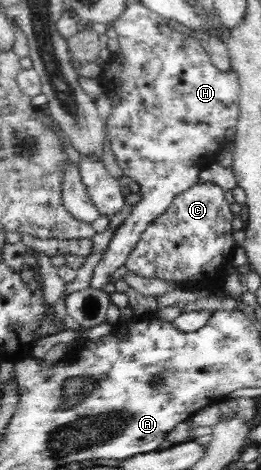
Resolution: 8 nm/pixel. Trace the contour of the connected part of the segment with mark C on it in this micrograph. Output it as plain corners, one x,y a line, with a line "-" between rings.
200,181
182,192
142,231
141,239
124,265
138,276
162,280
163,283
192,282
196,278
206,278
208,282
204,288
208,288
210,282
218,280
220,268
228,264
234,254
234,214
224,192
224,188
218,184

